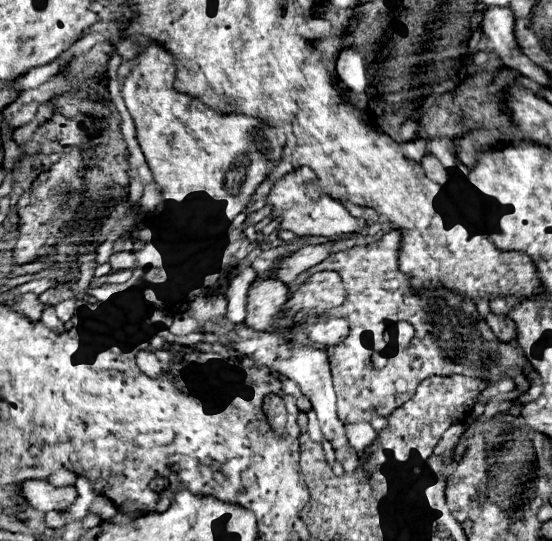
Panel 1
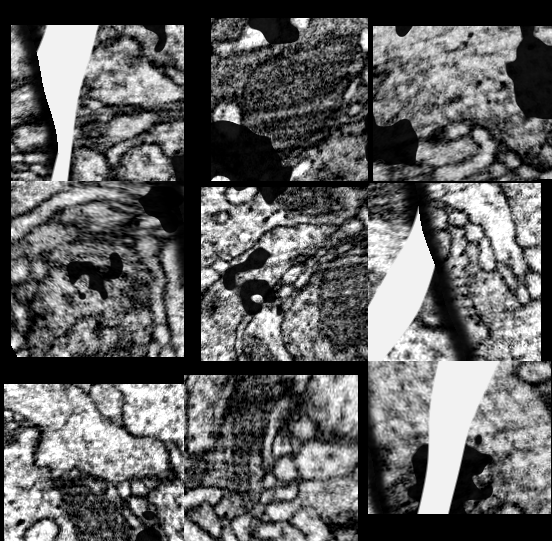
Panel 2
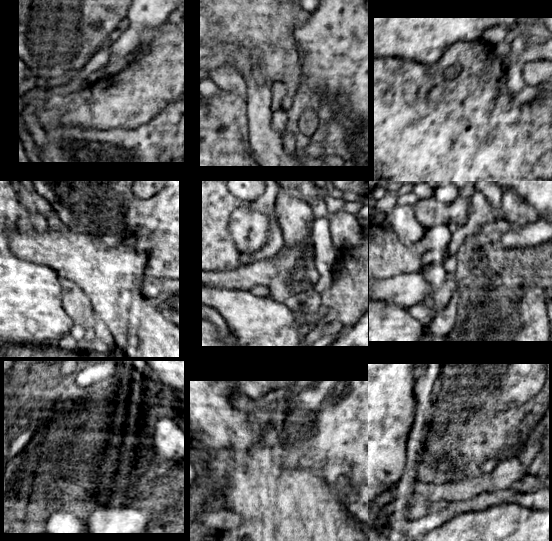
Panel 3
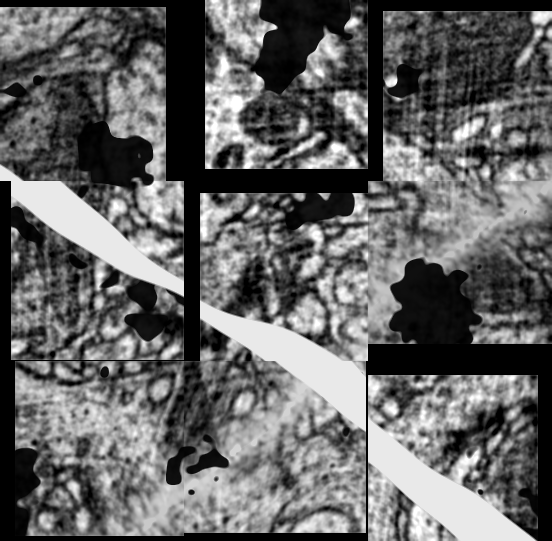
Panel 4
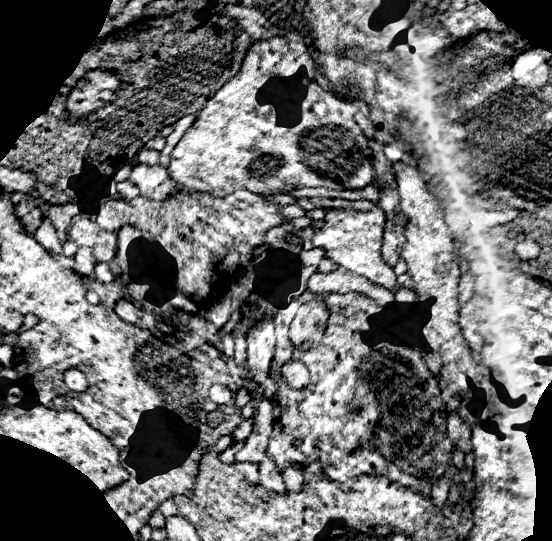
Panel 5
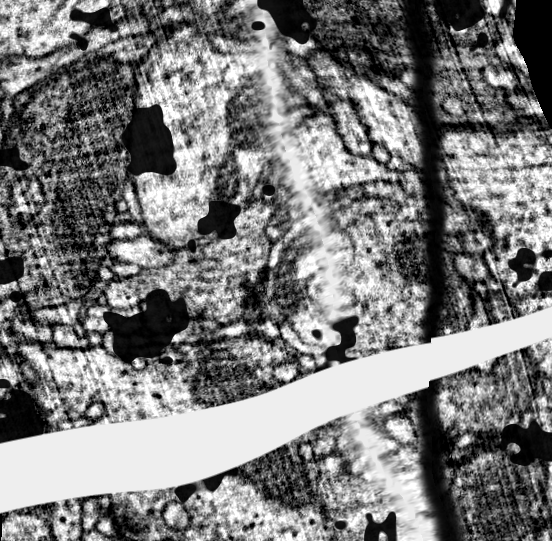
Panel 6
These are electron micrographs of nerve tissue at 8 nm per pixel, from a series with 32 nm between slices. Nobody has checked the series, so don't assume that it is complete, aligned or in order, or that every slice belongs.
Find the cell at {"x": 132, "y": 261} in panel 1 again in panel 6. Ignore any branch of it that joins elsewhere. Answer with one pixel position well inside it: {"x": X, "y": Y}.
{"x": 123, "y": 270}

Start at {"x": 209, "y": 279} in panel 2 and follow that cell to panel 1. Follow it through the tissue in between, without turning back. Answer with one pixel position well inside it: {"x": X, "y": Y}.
{"x": 361, "y": 438}

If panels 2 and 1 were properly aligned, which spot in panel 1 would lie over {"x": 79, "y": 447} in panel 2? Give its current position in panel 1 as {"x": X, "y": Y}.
{"x": 442, "y": 255}

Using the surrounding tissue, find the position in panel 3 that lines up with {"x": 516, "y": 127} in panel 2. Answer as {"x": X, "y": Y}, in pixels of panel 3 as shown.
{"x": 483, "y": 83}

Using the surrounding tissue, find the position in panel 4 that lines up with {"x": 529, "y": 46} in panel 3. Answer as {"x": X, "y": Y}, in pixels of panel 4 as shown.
{"x": 70, "y": 525}

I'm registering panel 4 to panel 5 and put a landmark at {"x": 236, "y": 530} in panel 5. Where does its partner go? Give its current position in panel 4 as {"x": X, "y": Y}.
{"x": 357, "y": 475}

